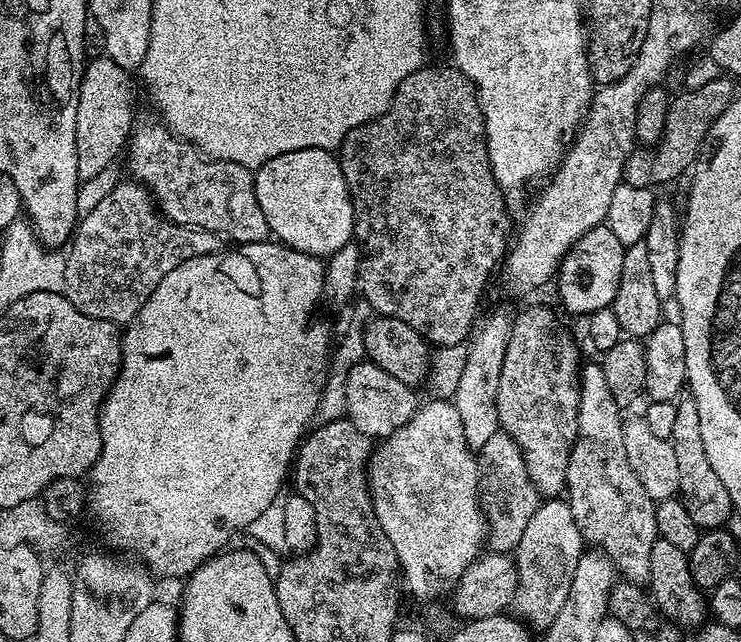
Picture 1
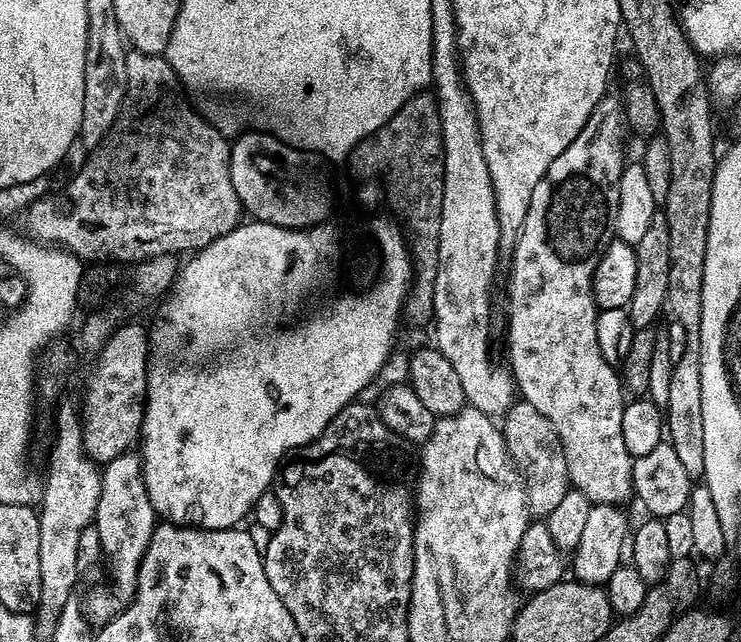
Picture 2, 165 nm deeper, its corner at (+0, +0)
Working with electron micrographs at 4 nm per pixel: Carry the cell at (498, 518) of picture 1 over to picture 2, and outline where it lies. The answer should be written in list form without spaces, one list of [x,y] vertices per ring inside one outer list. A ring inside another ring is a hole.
[[[516,402],[502,418],[502,431],[508,455],[519,468],[524,478],[524,487],[528,489],[529,513],[536,518],[547,518],[550,510],[554,510],[554,506],[558,506],[558,502],[562,502],[562,498],[566,498],[570,491],[566,454],[554,426],[546,418],[542,418],[542,414],[534,410],[534,406]]]

